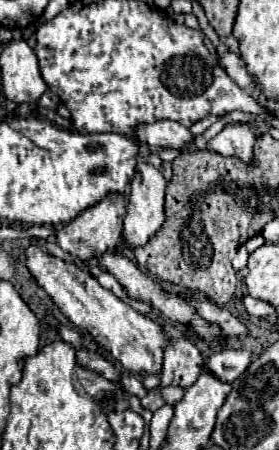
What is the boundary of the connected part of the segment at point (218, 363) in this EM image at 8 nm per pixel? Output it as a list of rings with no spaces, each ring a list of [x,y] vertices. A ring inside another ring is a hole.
[[[225,348],[221,352],[211,354],[209,360],[205,362],[205,368],[225,382],[235,382],[235,378],[239,378],[251,362],[253,362],[253,354],[249,350]]]

